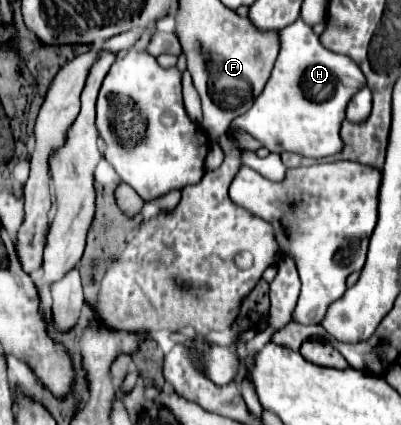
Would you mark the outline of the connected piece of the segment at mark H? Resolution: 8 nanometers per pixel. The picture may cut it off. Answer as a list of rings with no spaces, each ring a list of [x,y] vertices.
[[[300,19],[280,31],[280,55],[264,91],[252,109],[236,117],[232,125],[250,133],[272,153],[292,151],[314,159],[334,155],[342,151],[338,131],[346,115],[346,105],[364,83],[360,67],[348,55],[338,55],[322,47],[312,27]]]

